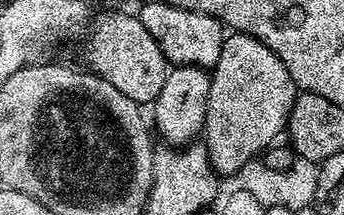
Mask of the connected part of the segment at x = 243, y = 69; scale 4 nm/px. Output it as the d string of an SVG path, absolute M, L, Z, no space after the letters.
M232 32L224 38L221 57L210 74L203 143L211 166L224 177L260 156L280 138L299 90L280 57L247 33Z

